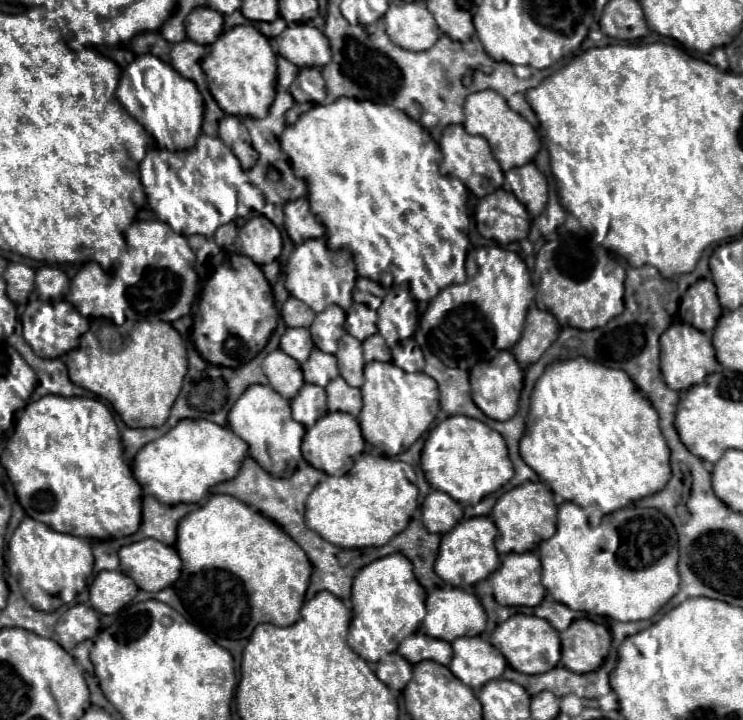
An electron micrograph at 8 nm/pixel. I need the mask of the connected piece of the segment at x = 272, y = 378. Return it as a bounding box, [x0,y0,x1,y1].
[263,348,305,400]

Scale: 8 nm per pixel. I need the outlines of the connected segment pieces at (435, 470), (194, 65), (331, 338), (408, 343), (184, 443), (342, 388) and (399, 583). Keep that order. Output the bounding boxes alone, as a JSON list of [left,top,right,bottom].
[[421,416,513,506],[171,40,205,88],[311,306,345,354],[393,338,425,372],[133,418,247,504],[325,376,363,416],[347,554,425,662]]

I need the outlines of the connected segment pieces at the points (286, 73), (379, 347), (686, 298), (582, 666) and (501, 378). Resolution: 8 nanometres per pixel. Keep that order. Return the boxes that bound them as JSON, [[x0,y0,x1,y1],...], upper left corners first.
[[277,56,299,90],[363,334,391,362],[679,280,721,332],[561,618,611,674],[471,350,523,420]]

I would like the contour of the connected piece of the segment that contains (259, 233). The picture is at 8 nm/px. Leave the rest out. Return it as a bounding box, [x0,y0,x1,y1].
[239,216,283,266]

